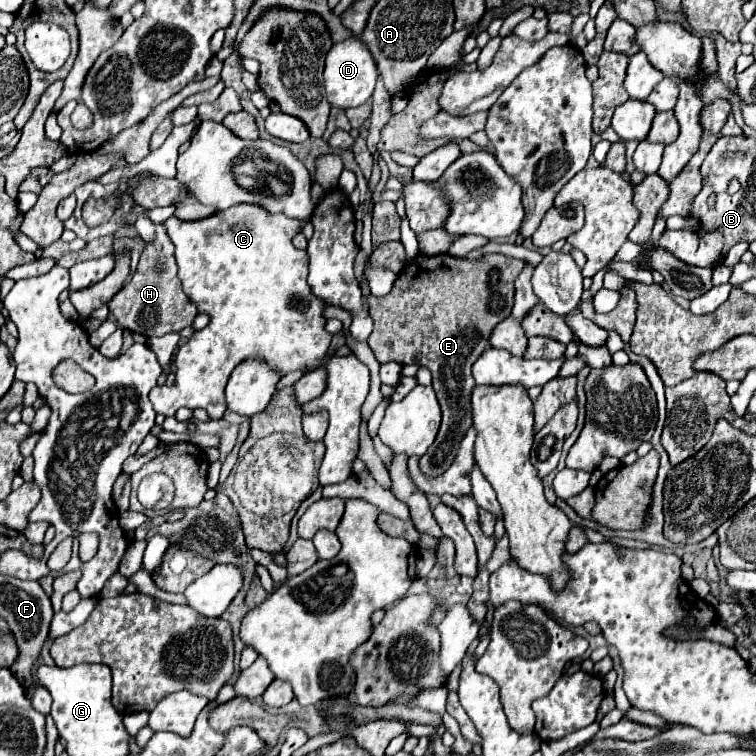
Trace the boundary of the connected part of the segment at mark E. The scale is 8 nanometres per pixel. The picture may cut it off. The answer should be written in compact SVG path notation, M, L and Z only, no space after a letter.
M418 255L410 265L404 267L402 275L396 279L388 295L368 297L370 315L374 319L374 331L368 337L368 345L374 351L378 363L388 363L388 361L396 361L400 365L422 363L432 373L432 387L442 407L442 425L434 445L420 457L420 469L428 477L442 475L452 465L460 449L460 441L464 439L466 431L472 427L470 395L476 385L472 379L472 365L486 349L492 327L496 327L500 319L506 319L510 315L514 303L514 279L522 271L522 267L524 261L510 259L504 255L486 255L482 261L476 263L466 259L456 259L450 255L436 255L436 257Z

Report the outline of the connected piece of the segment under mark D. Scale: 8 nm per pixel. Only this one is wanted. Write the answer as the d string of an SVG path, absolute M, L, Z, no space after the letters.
M348 37L340 43L334 43L332 49L326 55L326 69L324 69L324 83L326 83L326 95L332 107L348 109L348 107L358 107L366 103L372 97L374 85L378 79L376 63L368 47L364 47L362 39L358 37Z

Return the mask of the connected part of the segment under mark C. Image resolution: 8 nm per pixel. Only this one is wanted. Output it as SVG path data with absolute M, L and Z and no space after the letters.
M236 205L218 215L202 221L180 221L170 217L164 221L164 229L176 247L178 277L184 285L186 295L198 305L200 313L208 313L210 325L202 331L194 331L190 341L178 349L176 373L172 385L154 387L150 391L150 401L156 413L174 415L180 407L206 409L212 419L222 419L227 404L224 389L232 369L252 355L260 355L270 367L280 373L290 373L296 369L316 369L324 363L326 351L330 347L332 335L324 331L326 319L322 317L324 303L308 291L306 271L308 255L292 245L292 237L300 233L306 221L290 219L286 215L268 215L256 205Z

